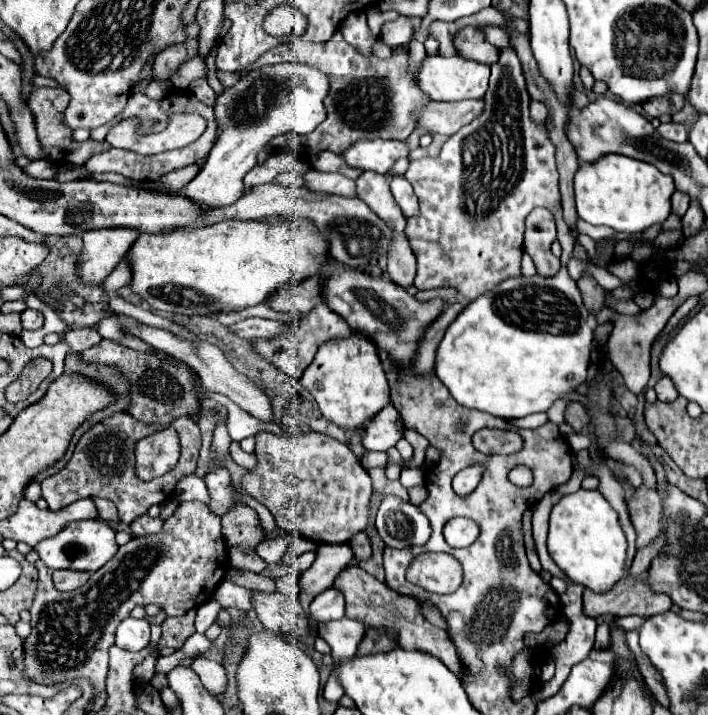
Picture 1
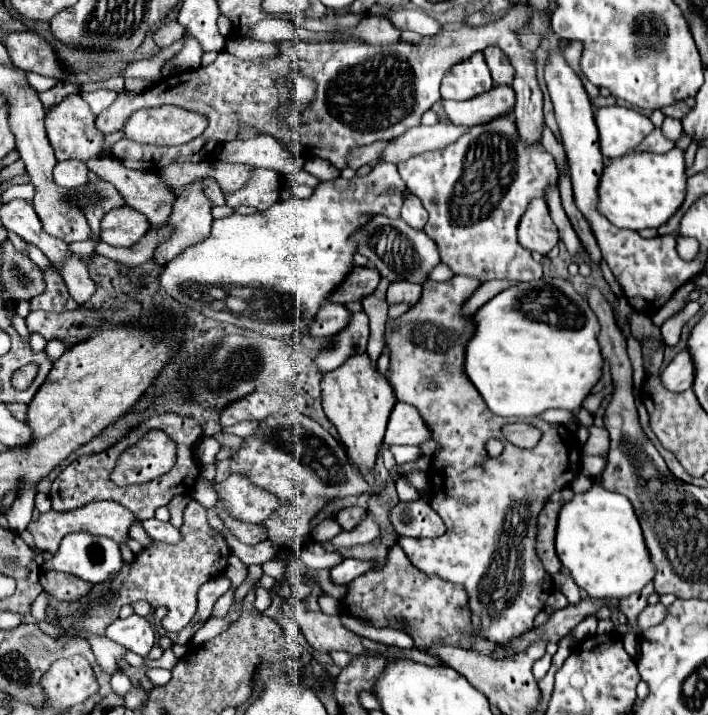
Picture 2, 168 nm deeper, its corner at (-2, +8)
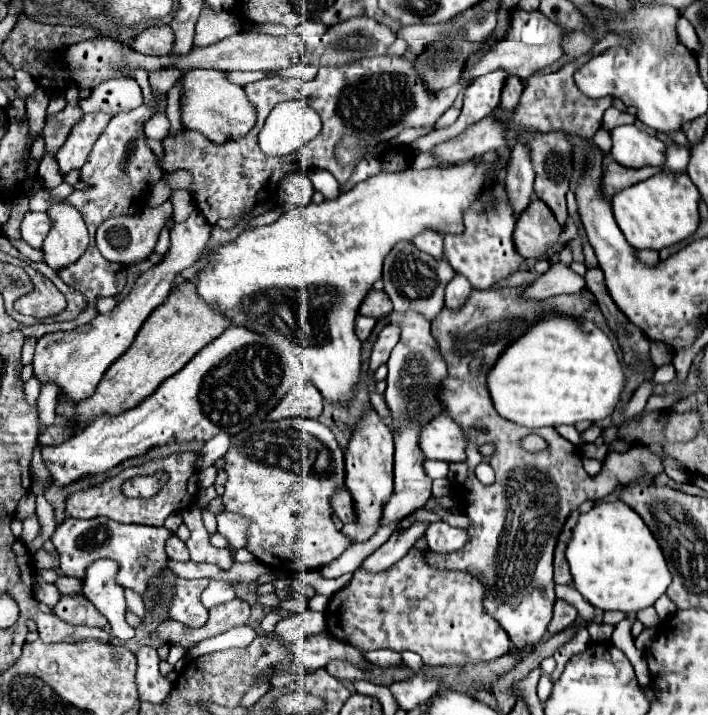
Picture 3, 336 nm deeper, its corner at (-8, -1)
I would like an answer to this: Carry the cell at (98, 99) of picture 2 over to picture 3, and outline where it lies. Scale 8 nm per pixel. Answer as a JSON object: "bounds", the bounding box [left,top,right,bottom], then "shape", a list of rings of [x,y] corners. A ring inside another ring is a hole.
{"bounds":[38,153,64,188],"shape":[[[46,153],[38,167],[38,176],[47,188],[56,188],[63,182],[64,178],[59,172],[59,166],[54,157]]]}

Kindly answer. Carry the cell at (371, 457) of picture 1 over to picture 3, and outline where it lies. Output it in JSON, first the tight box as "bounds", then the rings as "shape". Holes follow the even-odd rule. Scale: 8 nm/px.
{"bounds":[423,460,449,480],"shape":[[[425,460],[423,468],[425,468],[425,472],[427,472],[427,476],[431,480],[447,478],[447,474],[449,474],[449,464],[447,462],[439,462],[439,460]]]}

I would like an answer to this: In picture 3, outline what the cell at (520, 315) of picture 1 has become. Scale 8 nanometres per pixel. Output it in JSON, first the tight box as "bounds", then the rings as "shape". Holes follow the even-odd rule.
{"bounds":[487,312,625,428],"shape":[[[547,312],[547,316],[533,322],[523,336],[501,352],[499,360],[487,374],[487,388],[499,416],[527,428],[577,424],[581,420],[599,422],[613,412],[623,384],[625,376],[609,336],[585,316],[571,318],[561,312]]]}

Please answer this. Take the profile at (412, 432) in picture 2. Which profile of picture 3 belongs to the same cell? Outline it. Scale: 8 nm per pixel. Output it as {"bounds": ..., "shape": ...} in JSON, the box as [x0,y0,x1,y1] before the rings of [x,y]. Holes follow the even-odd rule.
{"bounds":[419,414,465,460],"shape":[[[445,414],[435,416],[419,432],[419,450],[431,460],[465,460],[465,438],[459,426]]]}

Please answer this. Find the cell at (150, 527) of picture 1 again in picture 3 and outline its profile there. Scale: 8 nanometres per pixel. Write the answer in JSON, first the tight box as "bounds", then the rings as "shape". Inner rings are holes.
{"bounds":[165,536,189,562],"shape":[[[171,536],[171,540],[167,540],[167,544],[165,544],[165,550],[171,560],[179,560],[179,562],[189,560],[189,550],[179,536]]]}

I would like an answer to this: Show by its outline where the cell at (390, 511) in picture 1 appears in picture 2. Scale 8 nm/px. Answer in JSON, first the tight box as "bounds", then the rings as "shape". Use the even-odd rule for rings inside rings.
{"bounds":[391,499,445,537],"shape":[[[423,499],[393,507],[391,523],[399,535],[407,537],[439,537],[445,533],[445,523]]]}

